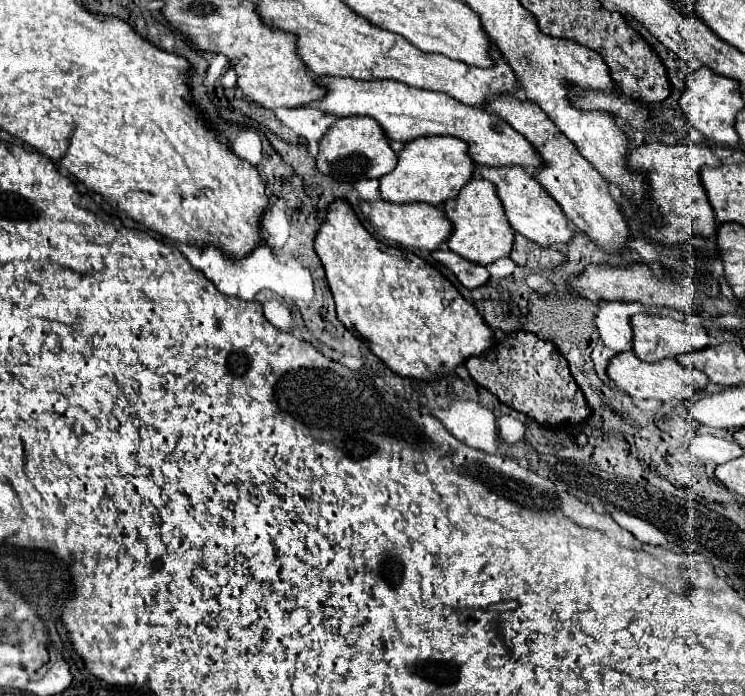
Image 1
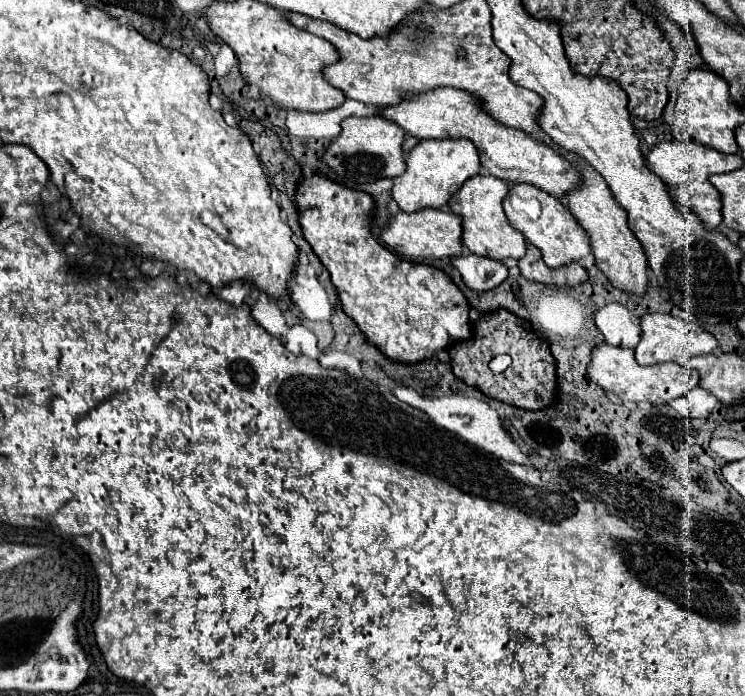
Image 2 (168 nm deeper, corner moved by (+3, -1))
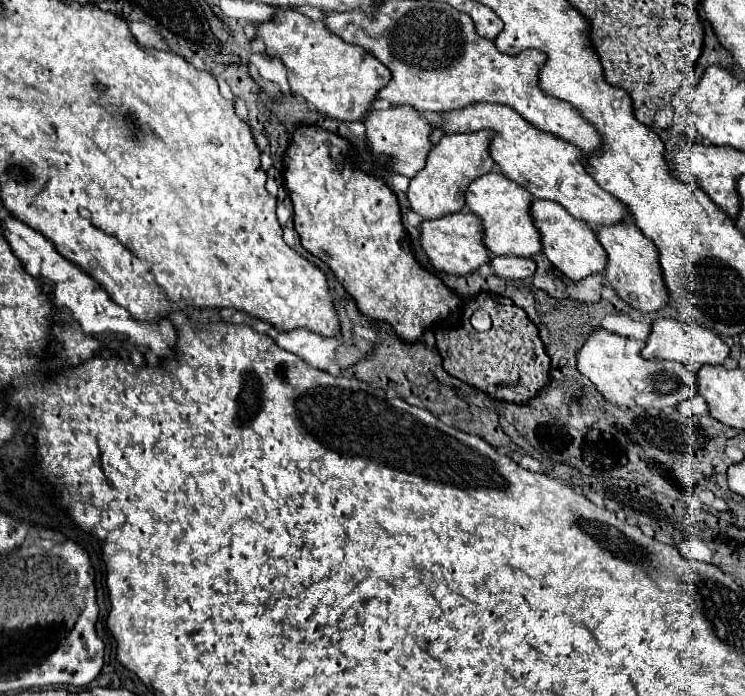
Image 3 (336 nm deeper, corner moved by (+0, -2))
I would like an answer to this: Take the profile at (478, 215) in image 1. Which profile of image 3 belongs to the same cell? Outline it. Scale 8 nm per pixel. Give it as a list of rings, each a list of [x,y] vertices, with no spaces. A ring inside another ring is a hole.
[[[488,172],[476,178],[466,190],[466,206],[472,214],[482,218],[482,244],[494,256],[520,256],[532,258],[542,250],[538,230],[530,220],[530,192],[512,180],[504,178],[500,172]]]

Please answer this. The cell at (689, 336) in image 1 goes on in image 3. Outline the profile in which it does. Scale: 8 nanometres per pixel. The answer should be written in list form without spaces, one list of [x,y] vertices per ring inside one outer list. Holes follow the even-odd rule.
[[[656,318],[652,322],[650,336],[646,340],[646,346],[642,350],[642,358],[646,360],[676,360],[688,366],[690,370],[700,368],[702,364],[722,364],[728,358],[728,346],[708,328],[690,324],[690,322],[680,322],[674,318]]]

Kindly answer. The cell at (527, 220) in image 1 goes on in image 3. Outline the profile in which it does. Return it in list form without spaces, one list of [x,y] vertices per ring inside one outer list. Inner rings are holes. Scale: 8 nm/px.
[[[532,200],[530,204],[530,216],[534,226],[540,232],[540,242],[542,242],[542,252],[548,256],[548,260],[570,280],[580,280],[586,278],[588,274],[602,272],[606,268],[606,252],[596,240],[596,234],[584,220],[574,218],[568,214],[560,204],[552,200]]]

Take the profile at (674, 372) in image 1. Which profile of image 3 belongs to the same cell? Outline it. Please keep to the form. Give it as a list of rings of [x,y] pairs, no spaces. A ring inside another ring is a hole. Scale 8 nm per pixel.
[[[596,330],[578,352],[578,372],[584,374],[608,402],[628,408],[642,406],[642,392],[654,396],[654,406],[660,408],[676,406],[698,392],[696,376],[684,364],[670,360],[644,360],[640,356],[642,348],[644,342],[608,334],[606,330]],[[662,382],[672,382],[672,390],[660,392]]]

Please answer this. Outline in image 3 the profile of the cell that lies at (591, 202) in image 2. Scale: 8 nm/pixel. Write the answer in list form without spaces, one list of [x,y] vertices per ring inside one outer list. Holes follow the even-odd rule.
[[[624,218],[622,222],[608,224],[608,226],[596,226],[594,232],[598,242],[608,254],[606,278],[610,286],[616,290],[616,294],[636,310],[642,310],[642,312],[660,310],[668,300],[668,290],[662,280],[656,246],[648,238],[644,238],[644,234],[630,218]]]

